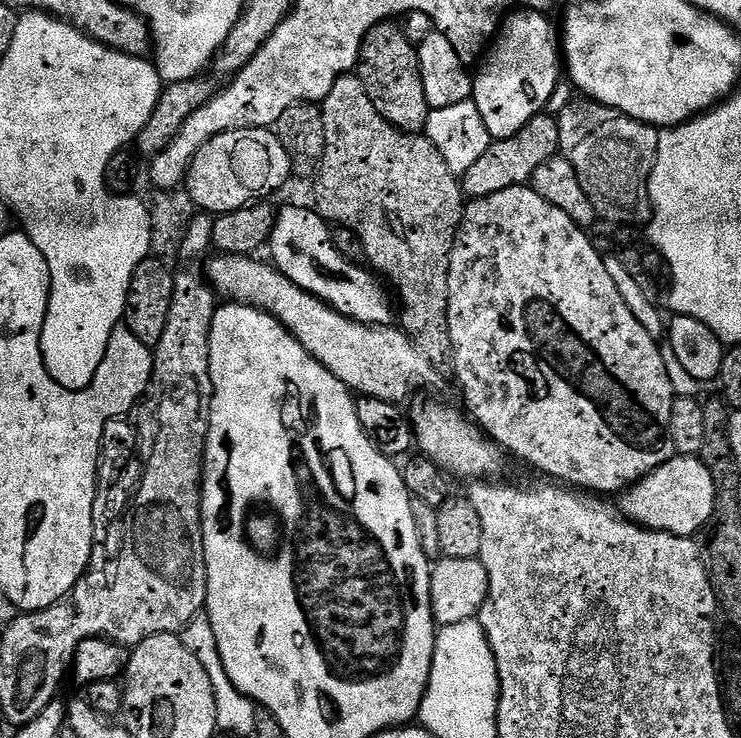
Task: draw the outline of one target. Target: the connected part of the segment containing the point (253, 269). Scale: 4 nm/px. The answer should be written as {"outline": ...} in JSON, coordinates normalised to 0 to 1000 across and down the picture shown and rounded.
{"outline":[[[287,346],[279,354],[278,378],[298,402],[320,412],[336,412],[339,417],[352,417],[381,436],[390,453],[476,533],[544,549],[556,526],[587,518],[590,495],[582,493],[575,480],[570,480],[538,443],[503,442],[474,434],[447,417],[439,407],[397,388],[371,358],[355,358],[345,351],[351,350]]]}

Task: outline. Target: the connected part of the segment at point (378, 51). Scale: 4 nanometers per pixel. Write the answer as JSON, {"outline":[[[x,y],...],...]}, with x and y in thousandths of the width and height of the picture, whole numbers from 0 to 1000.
{"outline":[[[520,30],[505,35],[491,47],[486,85],[478,93],[479,102],[490,108],[505,149],[532,169],[538,179],[571,180],[580,150],[575,138],[575,122],[570,117],[567,72],[563,61],[548,51],[544,37],[534,30]]]}

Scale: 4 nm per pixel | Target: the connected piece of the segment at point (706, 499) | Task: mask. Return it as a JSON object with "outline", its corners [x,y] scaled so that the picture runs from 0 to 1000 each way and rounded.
{"outline":[[[914,615],[872,648],[842,663],[835,668],[834,678],[834,692],[843,705],[852,705],[866,715],[881,715],[884,721],[934,729],[943,715],[945,720],[954,717],[955,703],[966,690],[964,648],[943,618]]]}

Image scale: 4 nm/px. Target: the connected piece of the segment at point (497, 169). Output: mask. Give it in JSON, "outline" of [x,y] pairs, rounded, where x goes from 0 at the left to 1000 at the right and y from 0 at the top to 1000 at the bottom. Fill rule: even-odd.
{"outline":[[[730,154],[722,157],[699,182],[682,190],[664,190],[660,201],[623,238],[623,259],[628,267],[649,271],[672,257],[688,257],[711,251],[718,243],[721,230],[731,225],[744,211],[756,203],[753,165],[749,157]]]}

